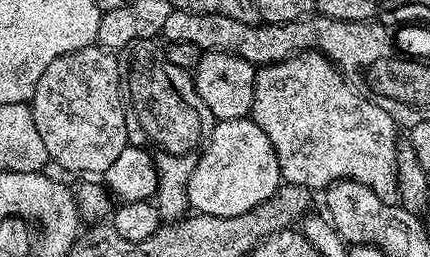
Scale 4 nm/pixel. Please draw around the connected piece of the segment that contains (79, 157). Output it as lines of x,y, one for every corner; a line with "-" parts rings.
92,44
53,60
53,64
45,68
41,80
37,80
37,88
29,103
33,121
42,143
45,144
50,161
54,164
56,162
63,170
83,174
79,176
106,175
109,164
113,164
113,160
117,160
117,155
129,144
127,138
129,114
125,109
124,93
121,91
121,62
115,58
118,57
112,51
104,50
98,44

